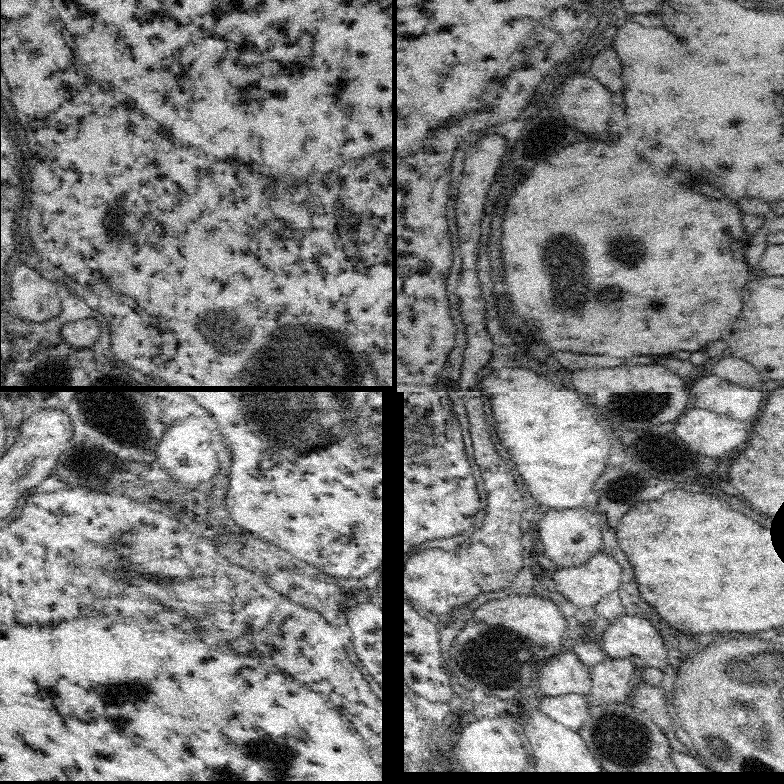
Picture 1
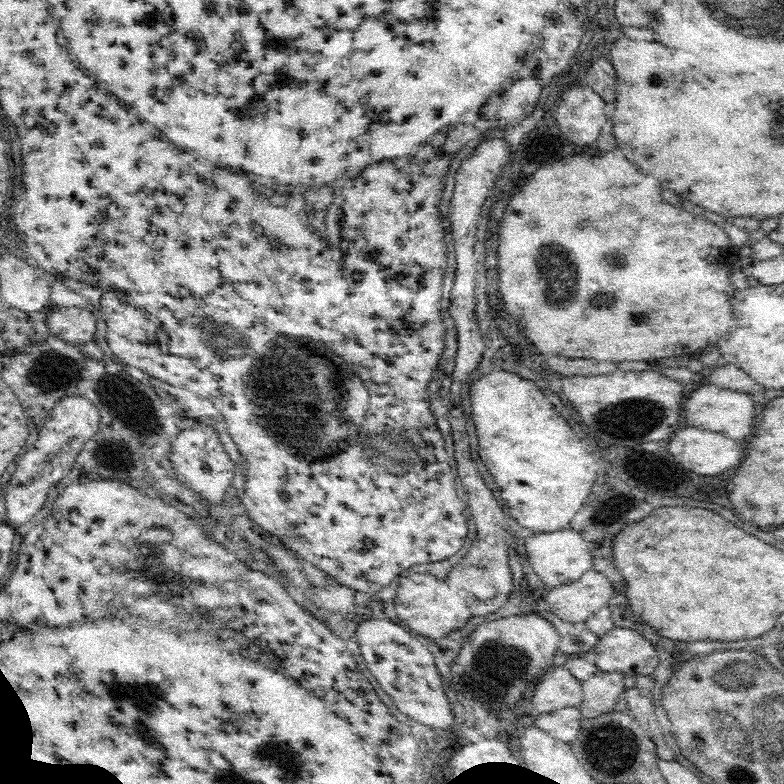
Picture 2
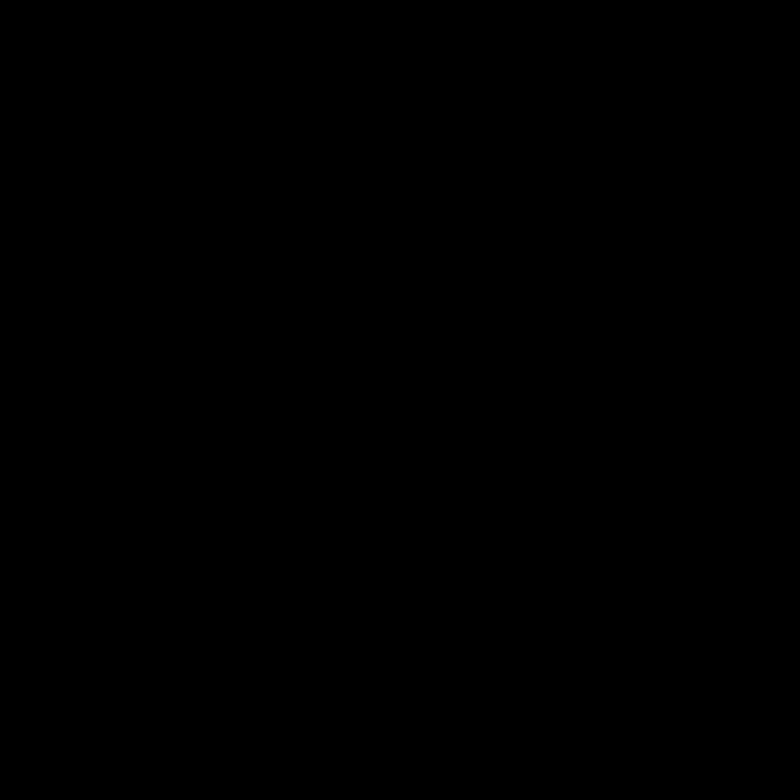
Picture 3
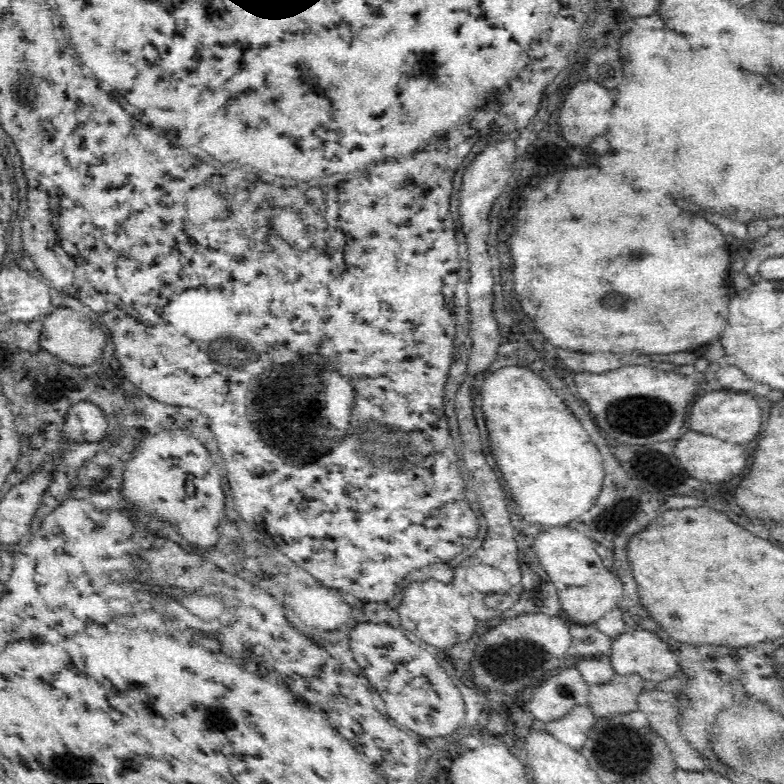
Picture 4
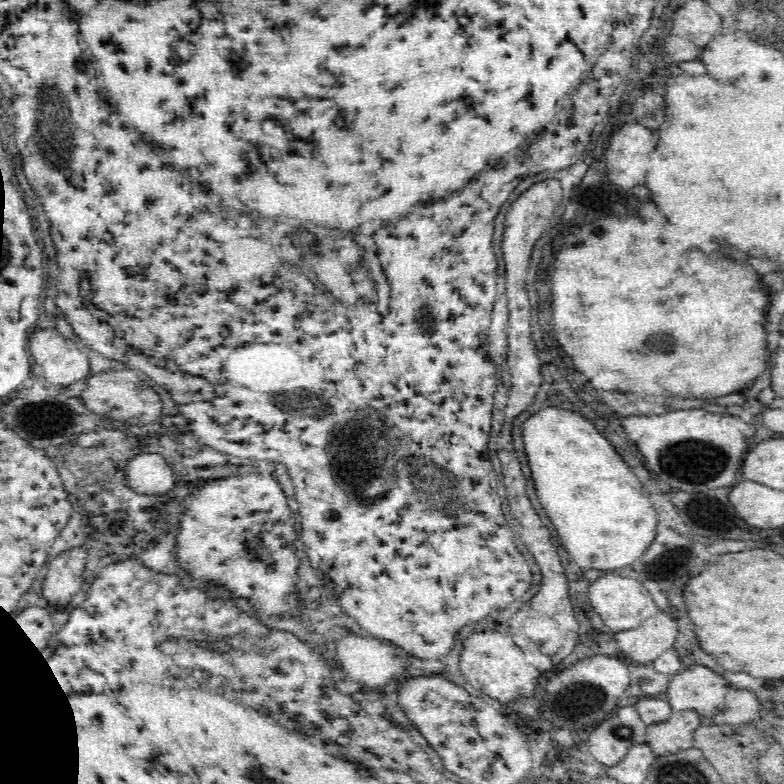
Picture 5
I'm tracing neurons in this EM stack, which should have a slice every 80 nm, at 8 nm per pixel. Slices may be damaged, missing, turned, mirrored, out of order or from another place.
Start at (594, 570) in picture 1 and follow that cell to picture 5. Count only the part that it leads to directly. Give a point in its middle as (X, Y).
(656, 636)

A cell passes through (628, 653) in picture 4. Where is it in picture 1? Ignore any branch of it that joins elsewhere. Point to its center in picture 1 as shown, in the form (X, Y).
(632, 639)

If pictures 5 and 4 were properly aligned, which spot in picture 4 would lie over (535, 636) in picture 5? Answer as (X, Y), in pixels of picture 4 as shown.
(480, 590)

